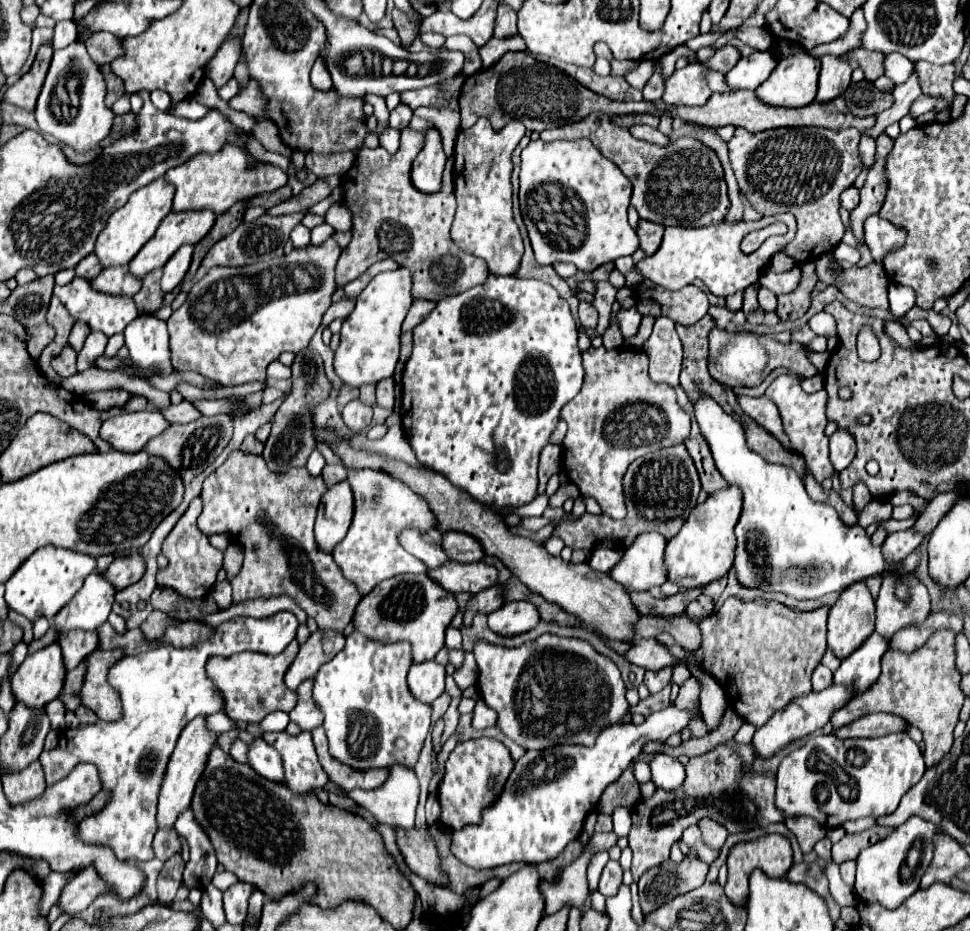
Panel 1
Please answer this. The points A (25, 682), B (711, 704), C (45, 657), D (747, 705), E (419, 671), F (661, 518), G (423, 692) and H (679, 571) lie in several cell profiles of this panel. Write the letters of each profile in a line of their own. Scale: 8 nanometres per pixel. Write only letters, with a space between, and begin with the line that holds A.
A C
B
D
E G
F
H

